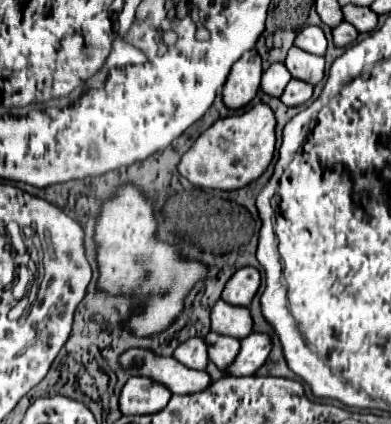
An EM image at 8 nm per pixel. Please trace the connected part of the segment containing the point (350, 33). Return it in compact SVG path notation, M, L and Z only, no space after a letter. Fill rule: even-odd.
M348 21L340 23L336 29L334 29L334 45L336 47L346 47L350 45L352 41L356 41L358 37L358 31L354 29L354 25L350 25Z

